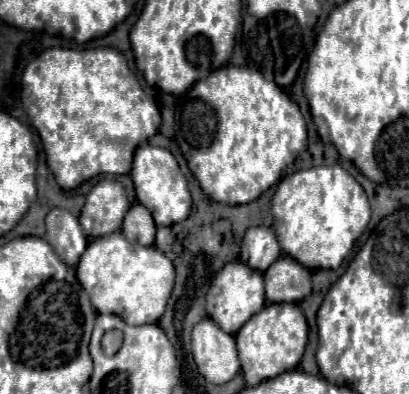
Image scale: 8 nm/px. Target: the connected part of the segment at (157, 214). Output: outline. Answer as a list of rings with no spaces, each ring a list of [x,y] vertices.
[[[142,143],[134,151],[134,163],[132,163],[130,177],[134,181],[138,201],[144,207],[148,207],[156,225],[174,225],[174,223],[184,221],[190,215],[192,199],[190,199],[190,191],[188,191],[188,183],[178,167],[174,155],[168,149]]]

